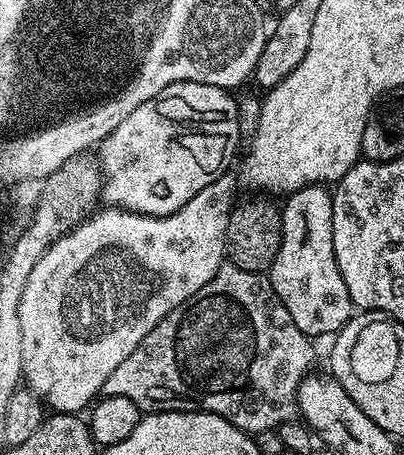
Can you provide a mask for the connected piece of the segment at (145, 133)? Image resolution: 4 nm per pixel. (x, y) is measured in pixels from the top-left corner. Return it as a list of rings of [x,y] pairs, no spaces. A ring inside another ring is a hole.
[[[177,82],[168,88],[164,88],[160,93],[153,96],[143,97],[142,103],[138,108],[133,109],[131,113],[119,125],[116,130],[103,139],[97,147],[96,153],[102,157],[102,162],[106,165],[106,183],[102,186],[102,198],[106,201],[105,205],[110,208],[126,210],[132,214],[150,214],[154,218],[163,218],[188,204],[196,192],[208,188],[208,184],[215,182],[223,173],[222,165],[226,162],[226,153],[230,150],[230,145],[238,138],[238,106],[234,103],[235,95],[228,90],[221,90],[218,86],[212,84],[196,84],[195,82]]]

